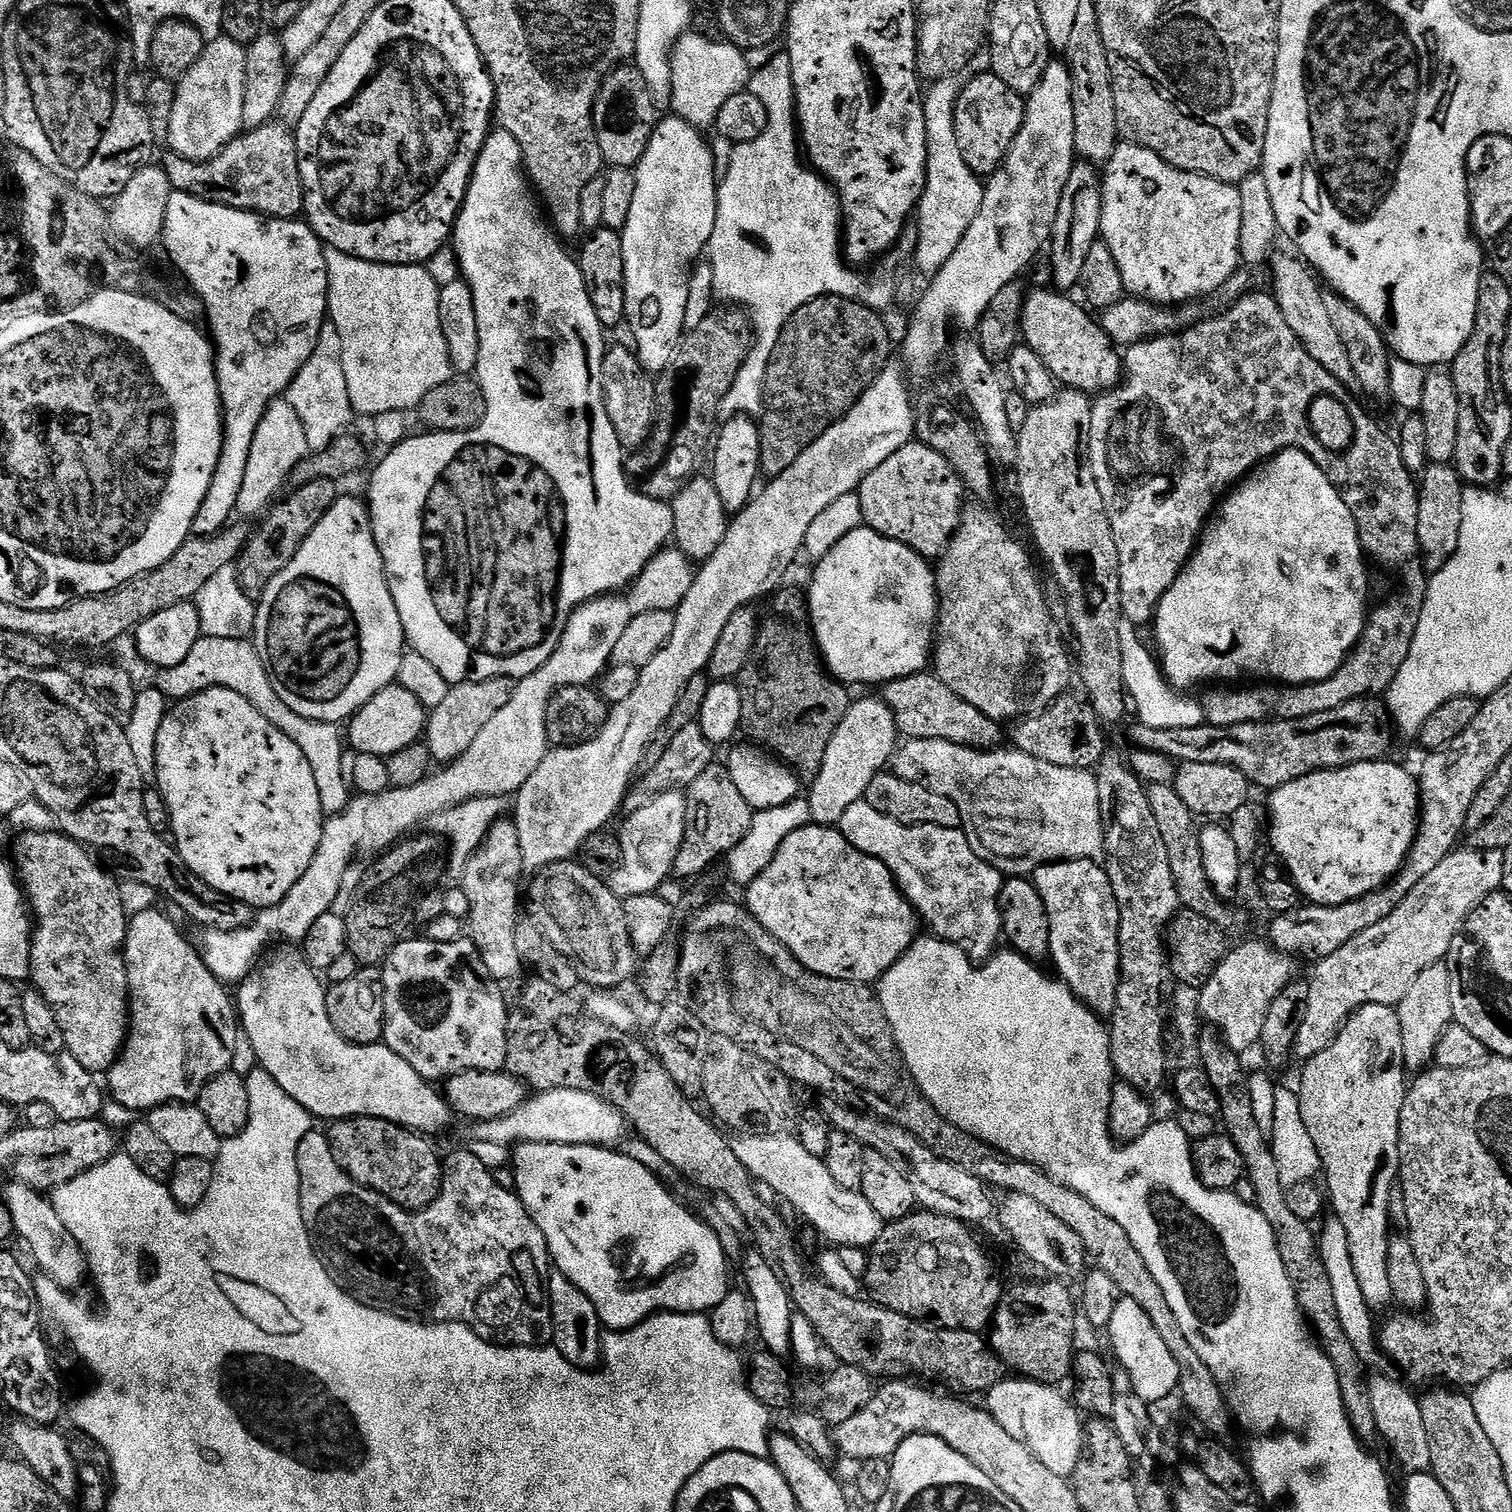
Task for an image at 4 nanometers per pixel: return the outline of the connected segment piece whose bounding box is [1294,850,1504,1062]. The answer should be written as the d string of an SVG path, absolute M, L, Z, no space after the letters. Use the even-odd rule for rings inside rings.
M1457 850L1451 852L1442 863L1436 867L1390 914L1390 918L1382 918L1382 922L1370 926L1370 930L1362 930L1342 950L1334 950L1334 954L1325 956L1323 960L1315 965L1316 968L1310 975L1308 985L1310 986L1310 998L1306 1006L1306 1018L1298 1030L1298 1038L1294 1049L1295 1059L1307 1062L1312 1057L1322 1054L1326 1046L1334 1042L1344 1023L1352 1017L1362 1006L1367 1004L1390 1004L1399 1005L1402 998L1406 998L1406 990L1426 970L1426 966L1434 966L1441 963L1452 949L1454 938L1464 931L1464 921L1467 920L1475 908L1492 895L1493 892L1501 891L1504 887L1502 882L1502 866L1504 865L1504 853L1494 850Z

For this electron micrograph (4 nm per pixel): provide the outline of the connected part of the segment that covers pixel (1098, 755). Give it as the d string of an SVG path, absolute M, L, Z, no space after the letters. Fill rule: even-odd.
M1065 694L1035 716L1023 717L1013 727L1017 728L1010 732L1010 740L1016 743L1013 745L1019 751L1030 754L1042 762L1050 762L1063 768L1088 770L1099 764L1106 751L1104 745L1106 728L1094 714L1092 707L1086 706L1083 699L1080 700L1075 700L1072 694Z

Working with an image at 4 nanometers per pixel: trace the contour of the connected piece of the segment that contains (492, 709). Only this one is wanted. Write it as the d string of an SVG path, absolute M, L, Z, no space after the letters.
M507 679L484 680L482 683L464 683L449 687L441 705L429 713L425 739L432 759L438 764L449 764L474 744L478 733L506 706L512 697L513 685Z

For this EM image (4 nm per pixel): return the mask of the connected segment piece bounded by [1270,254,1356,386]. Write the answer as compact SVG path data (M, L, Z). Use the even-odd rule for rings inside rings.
M1276 254L1270 260L1270 267L1272 266L1270 292L1276 297L1278 306L1282 310L1282 318L1286 318L1286 326L1294 330L1294 338L1298 338L1302 346L1306 346L1306 354L1310 354L1310 358L1314 358L1318 366L1334 374L1334 378L1338 378L1338 382L1342 382L1345 386L1355 385L1356 378L1353 367L1350 366L1349 355L1346 354L1346 348L1338 335L1334 321L1322 302L1325 289L1317 273L1303 259L1292 256L1277 256Z

